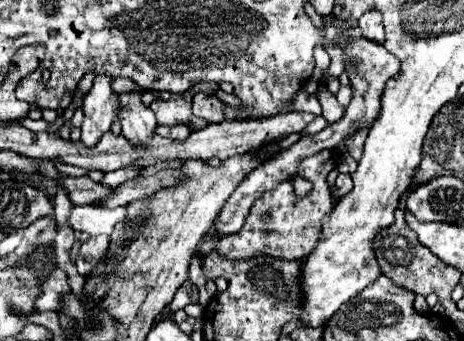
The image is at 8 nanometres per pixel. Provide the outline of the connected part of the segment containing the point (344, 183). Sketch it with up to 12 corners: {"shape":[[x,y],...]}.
{"shape":[[339,173],[331,187],[333,201],[353,189],[351,175]]}

